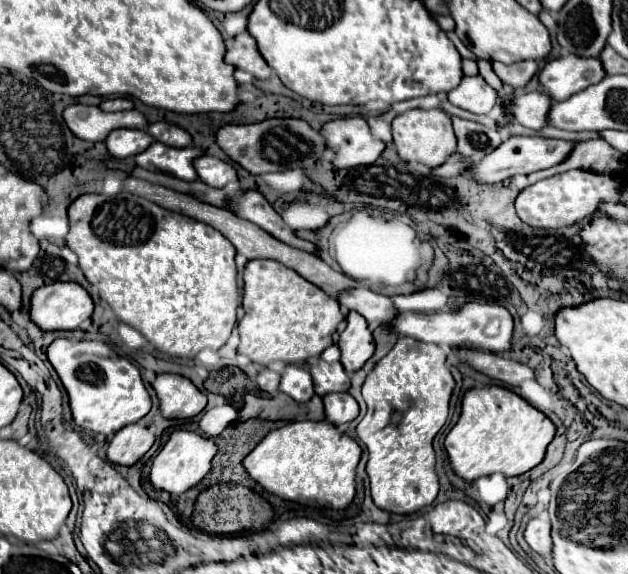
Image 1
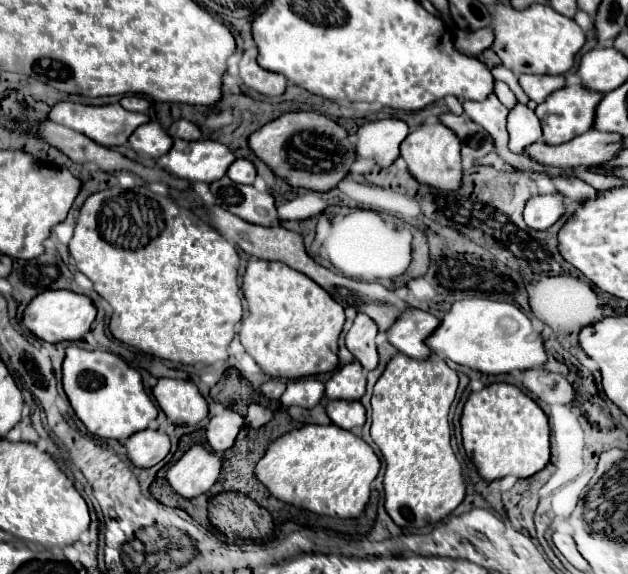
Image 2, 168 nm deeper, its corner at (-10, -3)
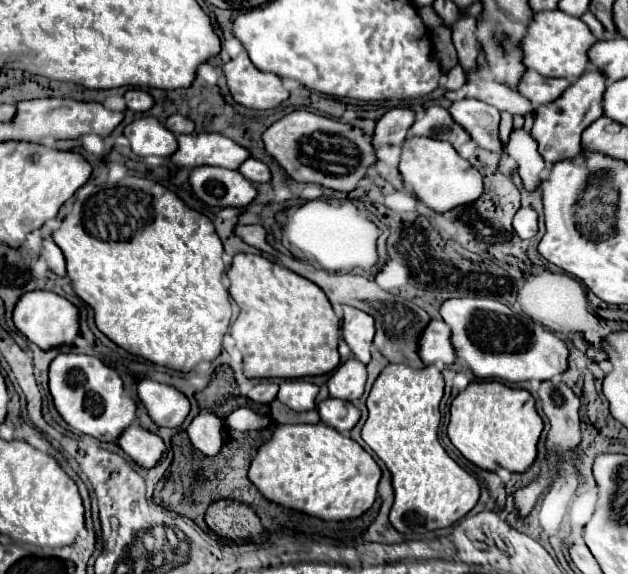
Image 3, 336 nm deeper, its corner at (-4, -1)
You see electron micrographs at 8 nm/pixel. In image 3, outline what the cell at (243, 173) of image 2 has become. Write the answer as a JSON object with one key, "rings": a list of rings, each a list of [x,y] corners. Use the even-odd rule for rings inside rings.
{"rings":[[[248,158],[248,160],[238,168],[238,172],[240,172],[244,178],[248,178],[250,182],[254,182],[254,184],[270,182],[270,178],[272,178],[270,168],[268,168],[264,162],[256,160],[256,158]]]}

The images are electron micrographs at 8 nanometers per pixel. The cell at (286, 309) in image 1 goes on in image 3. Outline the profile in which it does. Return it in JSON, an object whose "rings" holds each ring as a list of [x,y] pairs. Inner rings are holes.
{"rings":[[[236,254],[228,278],[228,292],[240,306],[230,334],[244,356],[246,378],[322,376],[340,364],[340,324],[324,292],[314,282],[260,254]]]}

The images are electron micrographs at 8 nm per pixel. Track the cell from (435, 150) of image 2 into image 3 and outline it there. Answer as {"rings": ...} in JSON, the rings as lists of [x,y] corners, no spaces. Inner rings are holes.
{"rings":[[[410,138],[404,142],[404,152],[400,160],[400,174],[404,182],[412,188],[416,198],[424,202],[434,212],[448,212],[462,204],[472,204],[480,200],[484,192],[482,174],[464,158],[458,156],[458,152],[452,148],[452,144],[446,144],[442,140],[434,138]]]}

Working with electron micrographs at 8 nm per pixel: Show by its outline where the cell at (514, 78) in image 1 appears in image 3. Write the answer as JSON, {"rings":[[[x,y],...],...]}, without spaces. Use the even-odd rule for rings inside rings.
{"rings":[[[526,72],[518,84],[518,90],[538,108],[560,98],[568,86],[570,82],[566,78],[546,78],[538,76],[538,72]]]}

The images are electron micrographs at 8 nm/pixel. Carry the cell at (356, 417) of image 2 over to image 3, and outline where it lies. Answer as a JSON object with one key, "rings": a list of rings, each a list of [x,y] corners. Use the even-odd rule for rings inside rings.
{"rings":[[[328,398],[318,404],[318,414],[324,424],[338,432],[350,432],[358,420],[360,420],[360,410],[352,402]]]}

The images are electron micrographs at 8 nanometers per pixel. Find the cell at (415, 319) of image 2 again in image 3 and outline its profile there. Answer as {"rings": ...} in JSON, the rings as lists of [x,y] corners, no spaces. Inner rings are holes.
{"rings":[[[432,320],[428,328],[424,330],[424,336],[420,338],[420,358],[426,366],[434,362],[454,364],[454,348],[450,344],[450,326],[446,326],[442,320]]]}

